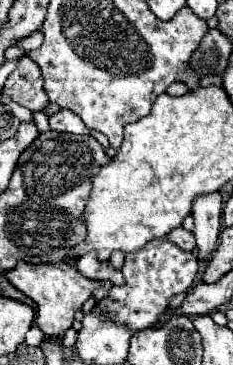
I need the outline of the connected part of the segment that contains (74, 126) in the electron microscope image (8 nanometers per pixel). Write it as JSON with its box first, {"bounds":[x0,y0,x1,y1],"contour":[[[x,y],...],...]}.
{"bounds":[49,109,89,135],"contour":[[[61,109],[53,115],[49,115],[49,125],[53,131],[63,131],[63,133],[75,133],[75,135],[87,135],[89,129],[83,125],[83,121],[79,121],[79,117],[75,117],[75,113],[71,113],[69,109]]]}

